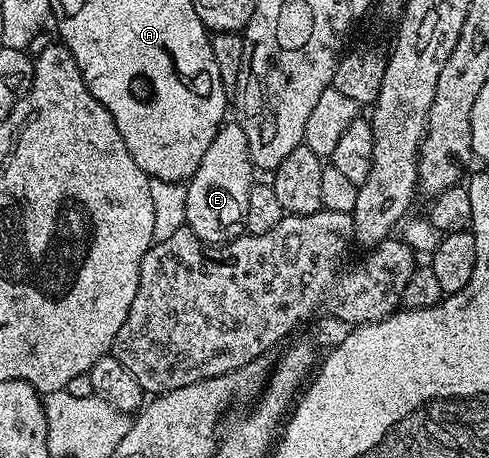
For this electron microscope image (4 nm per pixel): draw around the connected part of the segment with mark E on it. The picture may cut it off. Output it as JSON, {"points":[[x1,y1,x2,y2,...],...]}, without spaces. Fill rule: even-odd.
{"points":[[225,121,216,131,206,156,202,156,202,164,198,164,198,172,194,172,194,176,186,183,188,187,186,192,187,229,194,231,203,242,209,244,223,244,229,241,237,233,236,225,239,227,243,223,248,211,250,188,254,185,252,174,254,175,254,167,246,144,246,132,240,126,239,121]]}

